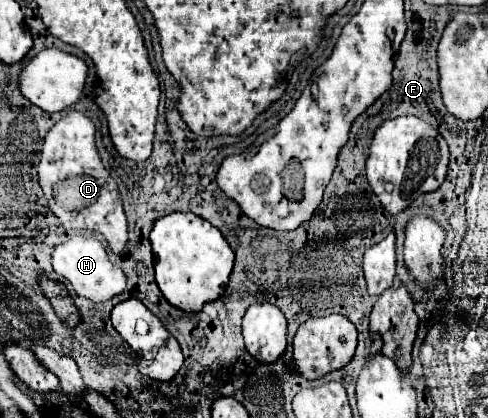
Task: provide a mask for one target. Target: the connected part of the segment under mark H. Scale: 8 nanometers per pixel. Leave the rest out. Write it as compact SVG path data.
M71 236L69 240L57 244L53 248L51 262L53 262L53 270L59 276L63 276L79 296L85 296L93 302L105 302L125 290L123 270L109 262L101 240L97 240L93 236Z

